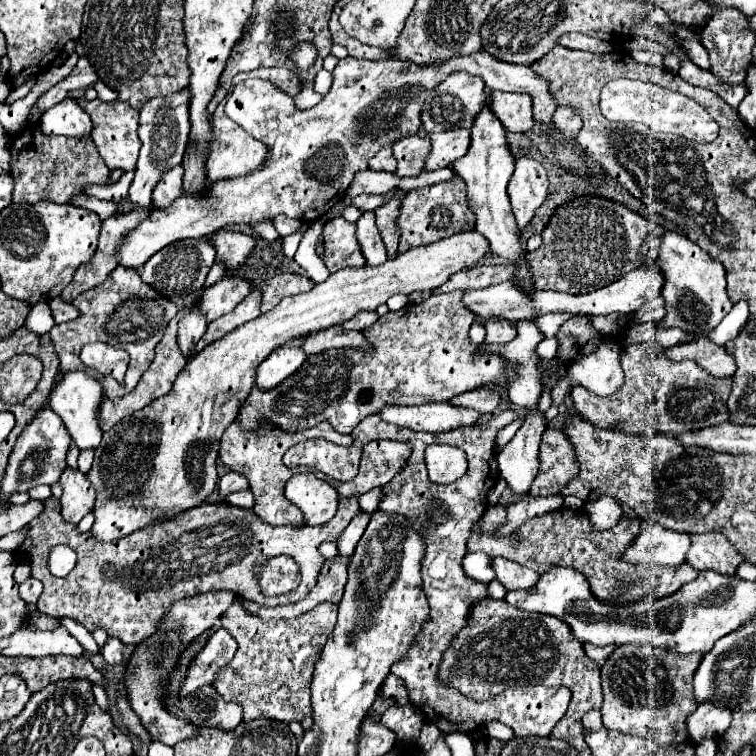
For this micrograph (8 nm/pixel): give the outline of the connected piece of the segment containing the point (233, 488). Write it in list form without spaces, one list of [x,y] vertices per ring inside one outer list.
[[[228,471],[220,478],[218,494],[222,498],[226,498],[228,494],[234,494],[234,492],[240,492],[240,490],[248,490],[248,478],[242,476],[240,472]]]

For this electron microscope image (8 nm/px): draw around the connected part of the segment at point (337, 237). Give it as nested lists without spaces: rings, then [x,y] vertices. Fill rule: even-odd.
[[[334,218],[324,224],[324,230],[318,238],[318,256],[324,260],[330,274],[348,266],[366,266],[354,232],[356,226],[346,222],[344,218]]]

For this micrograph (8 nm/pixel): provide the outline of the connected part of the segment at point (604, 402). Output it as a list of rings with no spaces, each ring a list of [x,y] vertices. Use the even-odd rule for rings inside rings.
[[[642,342],[642,344],[630,344],[622,348],[622,370],[624,370],[624,386],[612,394],[612,396],[596,396],[590,394],[586,388],[582,386],[572,386],[570,396],[574,402],[574,408],[578,414],[582,414],[582,418],[586,418],[588,422],[592,422],[594,426],[600,428],[610,428],[610,426],[634,426],[634,430],[638,430],[638,434],[666,434],[666,436],[674,436],[680,432],[690,432],[690,430],[700,430],[706,426],[714,426],[720,422],[728,420],[728,408],[726,408],[726,400],[730,396],[732,390],[732,382],[734,378],[714,378],[710,374],[706,374],[706,370],[702,370],[698,364],[694,362],[670,362],[664,358],[660,344],[656,342]]]

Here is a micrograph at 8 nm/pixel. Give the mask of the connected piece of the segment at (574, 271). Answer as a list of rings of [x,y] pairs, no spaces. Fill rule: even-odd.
[[[596,194],[576,196],[554,210],[542,232],[542,246],[534,252],[526,252],[526,266],[538,290],[586,294],[638,268],[642,264],[642,240],[658,232],[662,232],[662,228],[620,202]]]

